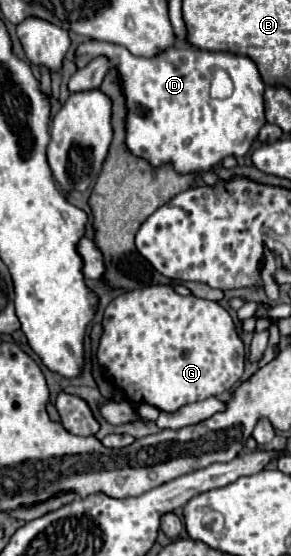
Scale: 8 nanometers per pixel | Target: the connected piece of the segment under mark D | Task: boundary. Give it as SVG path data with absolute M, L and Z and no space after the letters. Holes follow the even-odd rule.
M87 40L77 46L75 66L77 68L87 66L97 56L105 56L117 66L117 74L119 74L119 82L121 82L121 90L125 94L125 106L127 106L125 144L129 146L129 152L133 156L145 158L147 162L153 162L153 166L171 164L173 170L177 170L179 174L195 174L195 172L211 170L217 162L221 162L227 156L235 156L235 158L245 156L253 146L253 140L257 138L259 128L265 124L265 114L263 114L265 84L257 72L255 62L247 56L239 56L231 52L209 52L193 46L185 46L185 48L171 46L169 50L163 50L153 58L141 58L135 54L129 54L125 46L117 46L101 40ZM213 68L227 70L233 82L233 94L225 100L215 100L209 94Z

